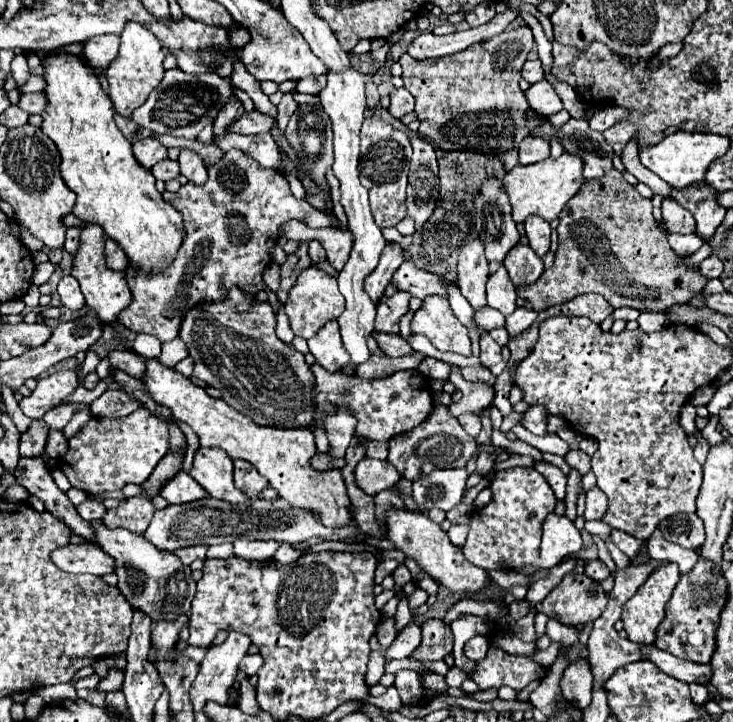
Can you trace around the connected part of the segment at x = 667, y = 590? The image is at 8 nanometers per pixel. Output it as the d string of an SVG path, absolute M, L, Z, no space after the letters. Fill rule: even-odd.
M677 564L661 566L657 572L653 572L649 576L649 580L637 590L637 594L631 600L625 602L621 620L625 624L625 632L627 632L627 638L631 642L639 642L639 644L653 644L655 642L655 638L657 638L657 634L655 634L657 626L665 618L665 604L669 602L671 592L673 592L673 588L675 588L677 582L679 582L679 568L677 568Z

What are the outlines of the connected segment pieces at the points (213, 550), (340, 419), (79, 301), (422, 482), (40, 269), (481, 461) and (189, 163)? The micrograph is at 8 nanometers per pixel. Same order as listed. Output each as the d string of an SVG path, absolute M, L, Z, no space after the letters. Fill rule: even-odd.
M219 544L207 548L207 558L231 558L233 556L233 544Z
M343 408L333 416L325 416L323 426L331 444L331 456L345 456L345 450L353 438L353 424L353 416L349 416L349 412L345 412Z
M63 276L61 282L59 282L59 286L57 286L57 292L61 296L63 306L67 306L69 310L83 308L85 298L83 298L81 288L79 288L79 284L77 284L77 280L73 276Z
M461 468L433 470L413 482L413 498L417 504L425 504L427 510L441 508L447 512L461 502L467 478L467 470Z
M51 262L39 264L39 266L35 268L35 274L33 274L33 284L35 284L35 286L45 284L45 282L49 280L49 276L53 274L53 270L55 270L55 264L51 264Z
M497 452L495 454L479 454L479 458L477 458L477 470L481 472L481 474L487 474L491 468L493 468L493 460L495 460L495 456L497 456Z
M181 148L179 158L177 158L179 166L181 166L181 174L195 184L205 184L207 180L207 170L205 170L205 162L201 160L201 156L197 152L193 152L191 148Z

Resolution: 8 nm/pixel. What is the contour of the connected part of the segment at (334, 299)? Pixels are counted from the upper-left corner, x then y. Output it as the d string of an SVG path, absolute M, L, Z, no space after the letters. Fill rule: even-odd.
M309 266L299 274L285 304L285 314L289 316L291 330L295 332L295 336L301 336L305 340L315 336L327 322L339 318L343 310L345 310L345 300L337 288L337 280L331 278L327 272L319 270L317 266Z

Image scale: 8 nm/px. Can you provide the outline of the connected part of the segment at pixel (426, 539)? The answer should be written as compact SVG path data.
M389 510L389 514L387 514L387 538L397 546L397 550L405 552L405 556L415 558L419 562L419 566L431 578L435 578L439 584L447 586L449 590L463 594L463 592L473 592L473 590L485 588L485 582L487 582L485 570L469 564L469 560L463 556L463 552L449 542L447 534L439 528L439 524L431 522L427 514Z

